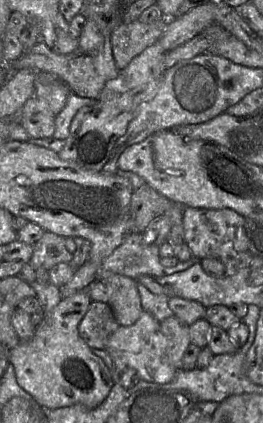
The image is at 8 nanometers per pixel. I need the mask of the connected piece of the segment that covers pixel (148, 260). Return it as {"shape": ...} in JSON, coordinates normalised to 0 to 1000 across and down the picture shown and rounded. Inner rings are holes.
{"shape":[[[494,551],[468,572],[384,622],[392,645],[433,645],[521,660],[544,650],[586,657],[700,641],[757,619],[741,608],[711,617],[677,617],[665,629],[627,634],[608,622],[605,582],[559,582],[540,570],[540,551]]]}

